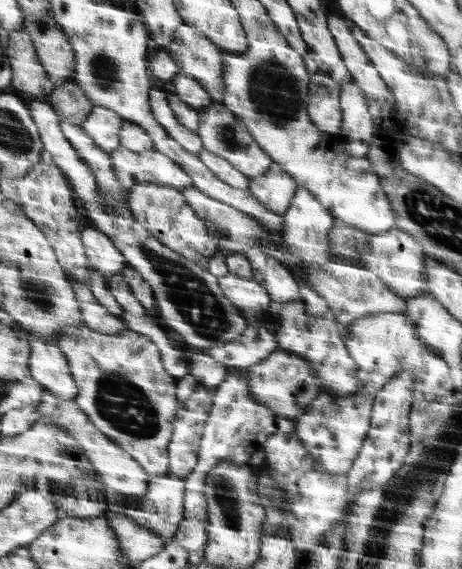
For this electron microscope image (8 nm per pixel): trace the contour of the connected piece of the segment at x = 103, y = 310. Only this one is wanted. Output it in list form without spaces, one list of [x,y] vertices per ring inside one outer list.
[[[69,278],[69,280],[73,291],[78,292],[76,295],[80,301],[81,314],[86,316],[86,322],[84,323],[88,328],[96,329],[98,332],[106,334],[118,334],[127,329],[122,318],[112,316],[109,309],[98,302],[95,296],[90,294],[88,286],[80,286],[73,278]]]

